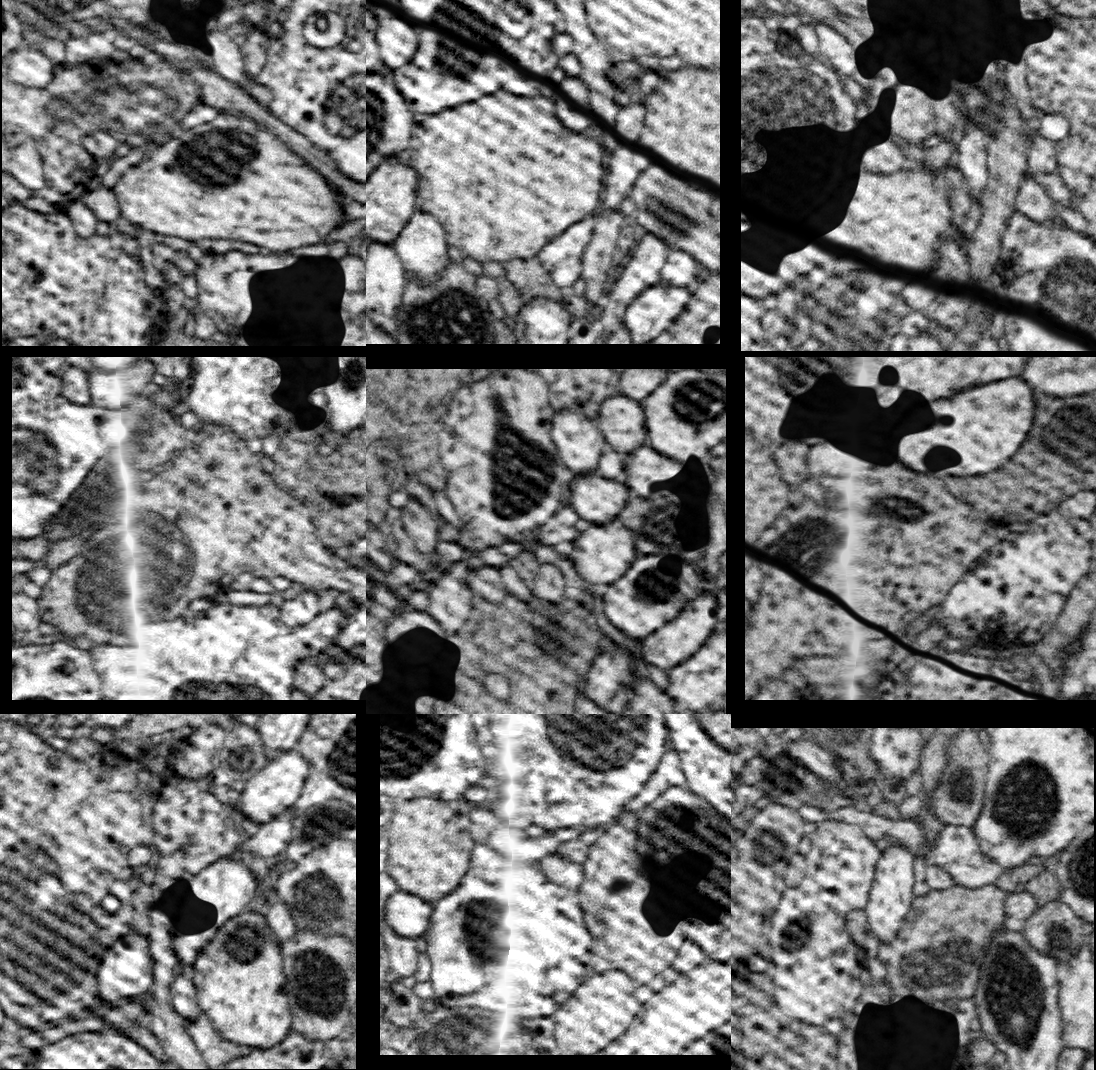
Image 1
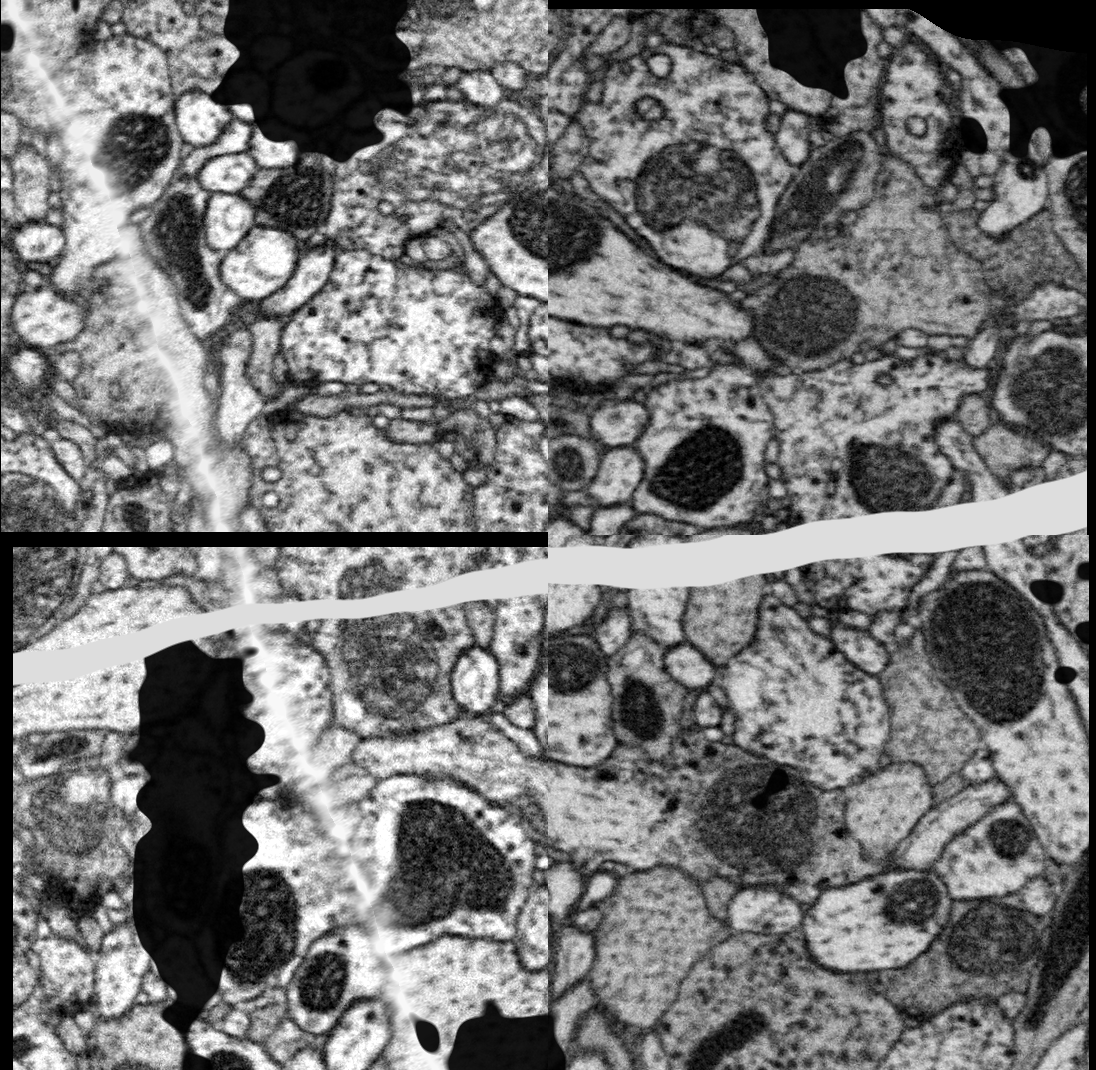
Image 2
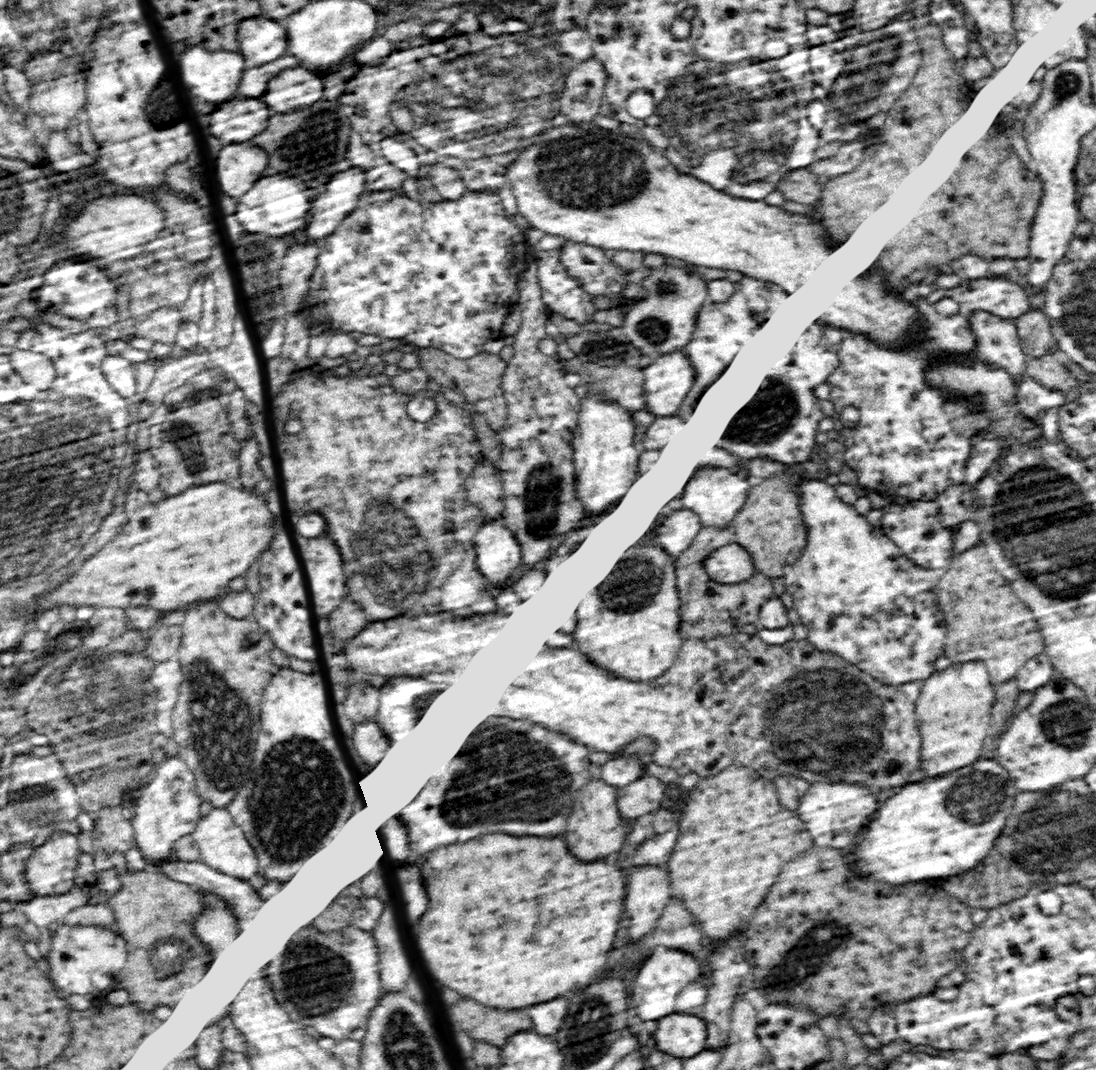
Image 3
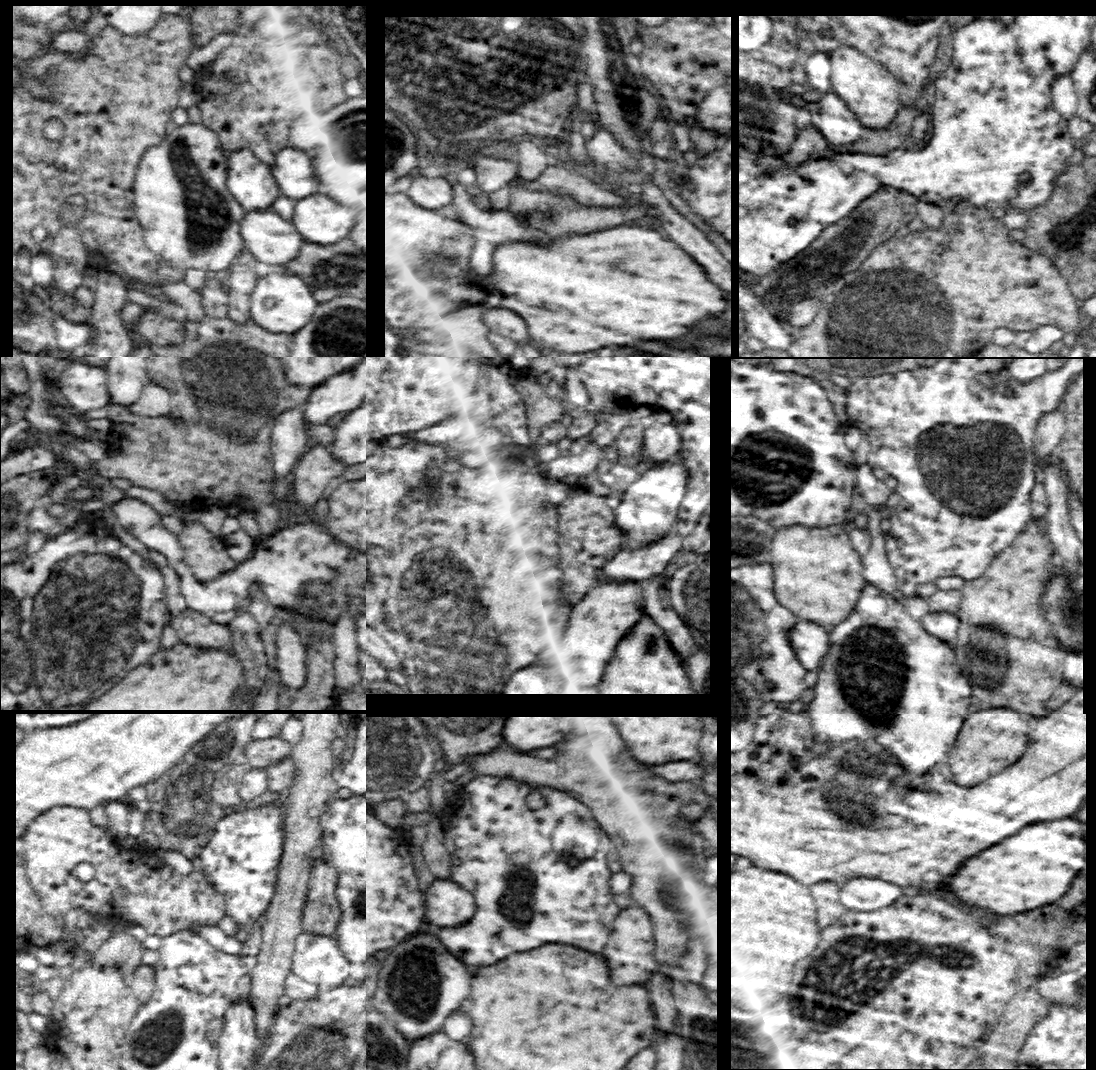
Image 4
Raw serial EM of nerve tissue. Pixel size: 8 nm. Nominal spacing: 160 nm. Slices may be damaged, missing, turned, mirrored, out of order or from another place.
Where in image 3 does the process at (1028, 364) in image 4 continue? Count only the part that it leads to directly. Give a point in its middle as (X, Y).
(1066, 110)

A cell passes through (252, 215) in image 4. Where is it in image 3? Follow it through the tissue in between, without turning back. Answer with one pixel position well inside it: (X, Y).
(237, 121)

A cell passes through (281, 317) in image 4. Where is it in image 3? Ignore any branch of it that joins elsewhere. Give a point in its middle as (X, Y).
(241, 166)

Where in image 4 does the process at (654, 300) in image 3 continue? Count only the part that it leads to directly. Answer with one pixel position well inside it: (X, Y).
(661, 443)

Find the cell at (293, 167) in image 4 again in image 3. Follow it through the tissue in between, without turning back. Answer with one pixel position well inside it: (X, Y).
(259, 41)

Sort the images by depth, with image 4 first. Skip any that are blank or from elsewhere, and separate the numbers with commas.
4, 1, 2, 3

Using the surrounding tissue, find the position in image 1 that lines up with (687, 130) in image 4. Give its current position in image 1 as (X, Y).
(285, 19)

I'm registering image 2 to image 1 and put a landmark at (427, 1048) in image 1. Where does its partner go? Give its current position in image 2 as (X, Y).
(722, 793)

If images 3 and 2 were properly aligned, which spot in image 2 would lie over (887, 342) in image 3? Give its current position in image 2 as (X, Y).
(824, 413)

